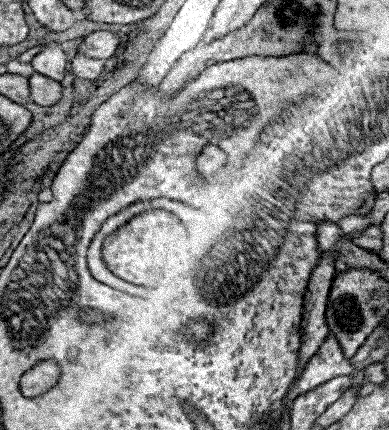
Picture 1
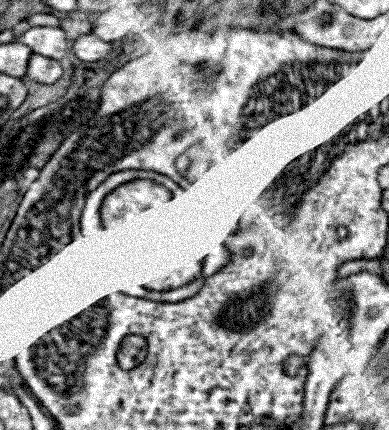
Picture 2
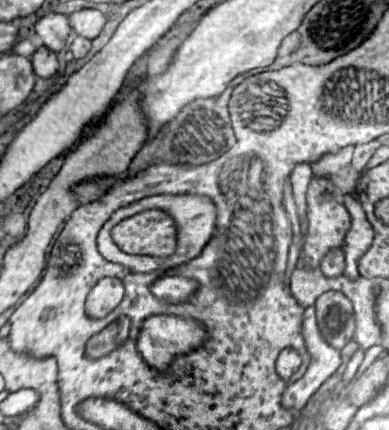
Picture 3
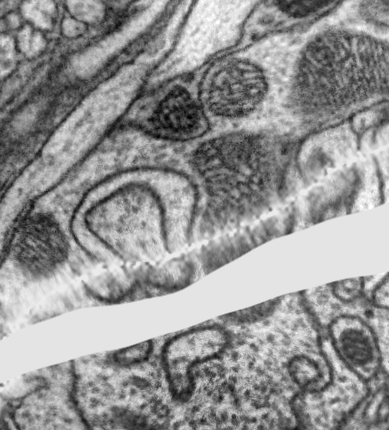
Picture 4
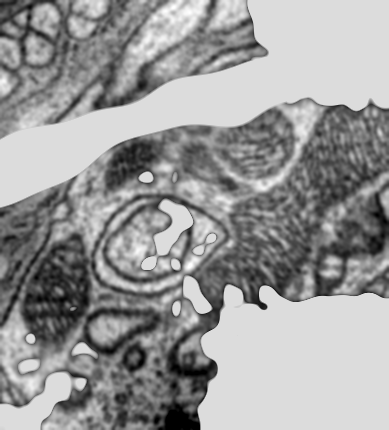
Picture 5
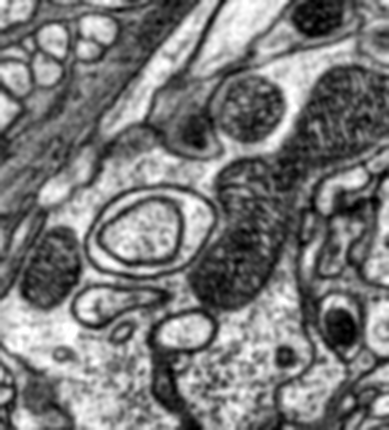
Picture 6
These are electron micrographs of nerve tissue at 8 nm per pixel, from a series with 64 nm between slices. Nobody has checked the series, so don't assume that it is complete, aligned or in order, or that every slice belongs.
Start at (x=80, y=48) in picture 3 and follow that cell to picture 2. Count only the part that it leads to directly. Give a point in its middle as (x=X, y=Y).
(x=89, y=49)

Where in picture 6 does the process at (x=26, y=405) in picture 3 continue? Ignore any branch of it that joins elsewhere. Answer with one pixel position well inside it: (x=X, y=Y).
(x=8, y=394)

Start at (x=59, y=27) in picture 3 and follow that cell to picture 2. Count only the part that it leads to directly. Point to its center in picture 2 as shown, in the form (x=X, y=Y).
(x=49, y=43)

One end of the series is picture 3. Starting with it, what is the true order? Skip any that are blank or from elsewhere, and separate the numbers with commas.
3, 4, 6, 5, 1, 2

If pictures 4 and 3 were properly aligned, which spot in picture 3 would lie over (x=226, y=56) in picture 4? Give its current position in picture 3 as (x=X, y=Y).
(x=252, y=73)

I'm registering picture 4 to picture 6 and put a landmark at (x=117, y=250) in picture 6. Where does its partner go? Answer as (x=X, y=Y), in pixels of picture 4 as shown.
(x=105, y=236)

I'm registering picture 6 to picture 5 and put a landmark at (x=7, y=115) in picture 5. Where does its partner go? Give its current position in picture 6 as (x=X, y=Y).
(x=20, y=145)

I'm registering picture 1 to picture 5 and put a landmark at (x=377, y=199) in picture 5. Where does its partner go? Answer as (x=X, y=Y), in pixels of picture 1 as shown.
(x=366, y=172)

